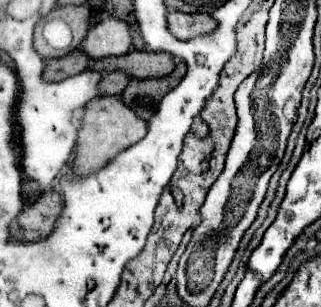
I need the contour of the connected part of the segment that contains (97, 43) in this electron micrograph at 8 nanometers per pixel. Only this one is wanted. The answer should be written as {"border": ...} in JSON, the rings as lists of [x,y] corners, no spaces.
{"border":[[[108,17],[90,29],[80,49],[84,49],[92,59],[102,59],[110,55],[124,55],[130,51],[130,45],[130,25],[124,19]]]}

